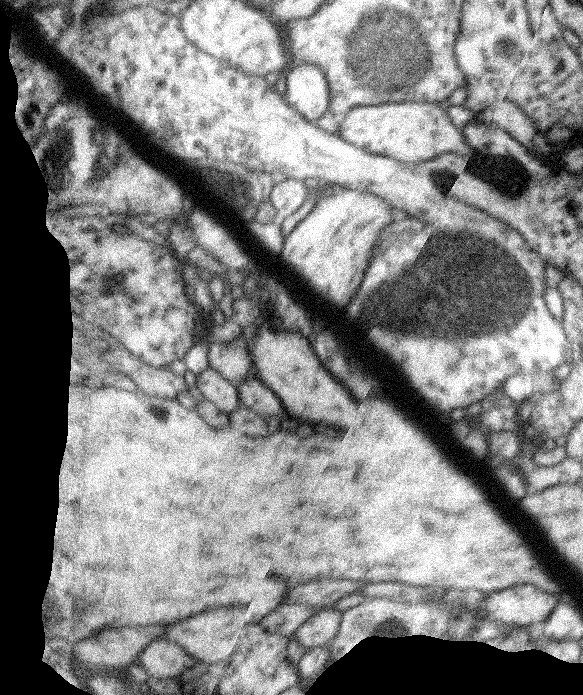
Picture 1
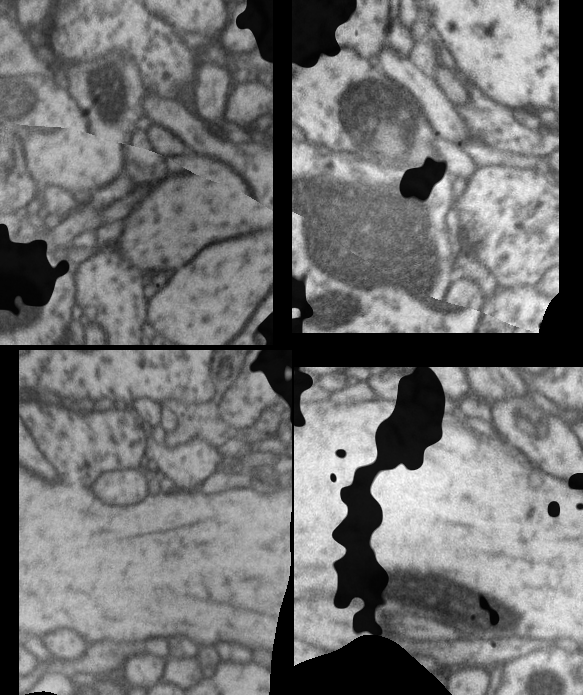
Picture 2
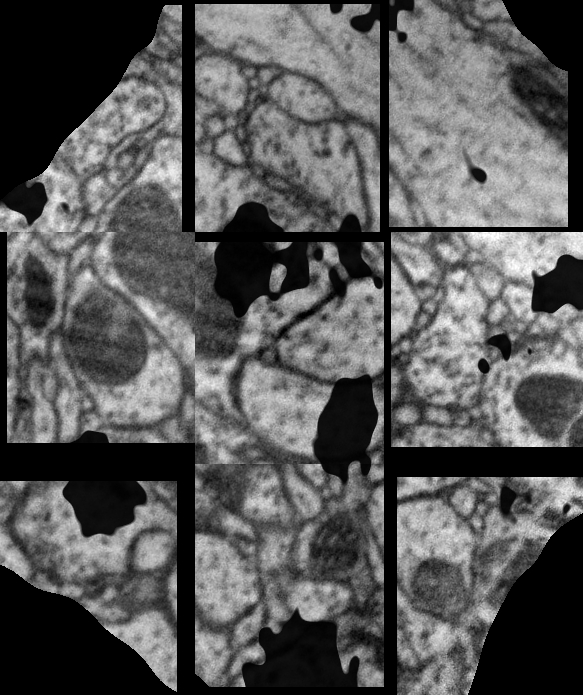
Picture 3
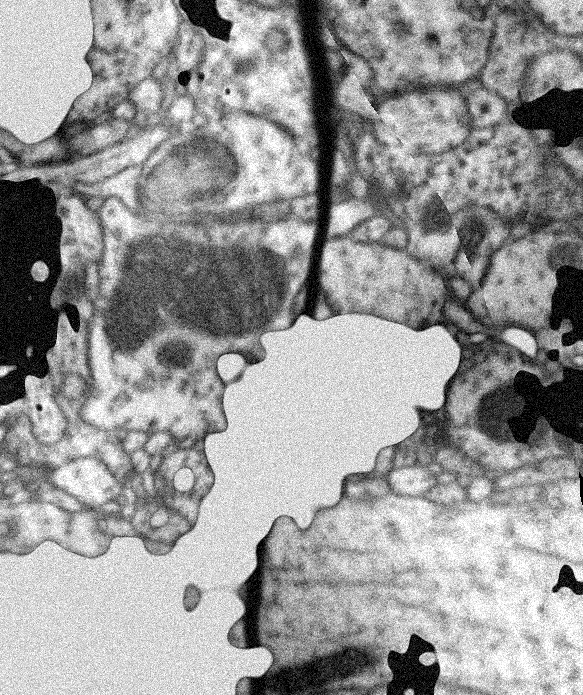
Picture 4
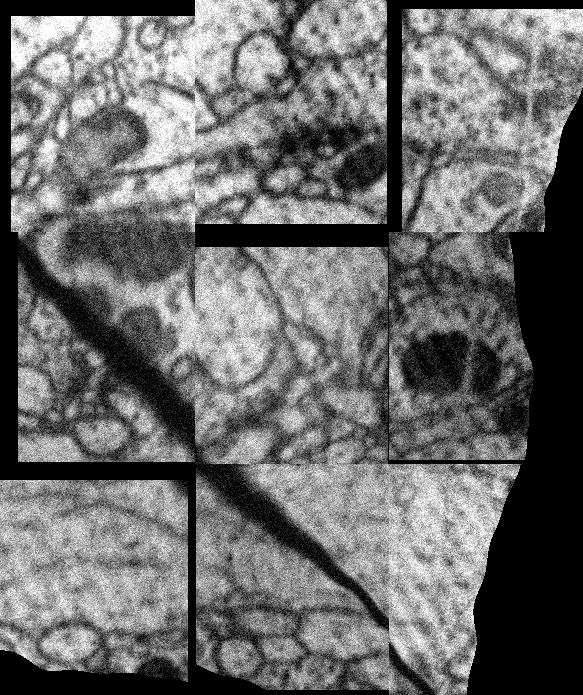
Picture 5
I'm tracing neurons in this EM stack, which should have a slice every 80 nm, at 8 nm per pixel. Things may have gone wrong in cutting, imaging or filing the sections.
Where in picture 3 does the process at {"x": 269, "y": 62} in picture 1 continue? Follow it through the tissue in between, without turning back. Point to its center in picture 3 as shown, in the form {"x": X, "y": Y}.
{"x": 221, "y": 581}

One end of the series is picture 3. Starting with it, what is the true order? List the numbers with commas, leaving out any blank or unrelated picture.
3, 2, 4, 5, 1

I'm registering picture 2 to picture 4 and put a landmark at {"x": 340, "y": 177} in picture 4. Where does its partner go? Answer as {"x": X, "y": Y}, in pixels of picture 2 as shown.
{"x": 206, "y": 98}

